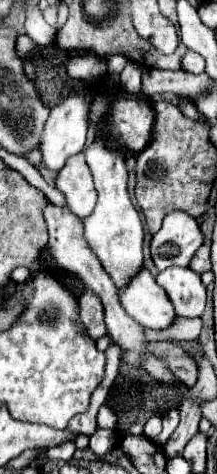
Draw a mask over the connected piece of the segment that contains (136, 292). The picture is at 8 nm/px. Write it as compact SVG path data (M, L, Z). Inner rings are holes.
M148 268L140 270L140 274L136 274L136 278L132 278L132 282L120 292L120 302L144 328L164 330L176 320L170 298L164 294L164 288L156 284Z

